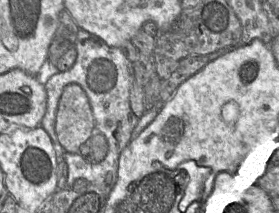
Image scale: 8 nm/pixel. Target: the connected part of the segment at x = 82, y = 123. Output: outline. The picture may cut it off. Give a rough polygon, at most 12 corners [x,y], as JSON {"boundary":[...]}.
{"boundary":[[67,85],[55,131],[65,152],[78,154],[94,134],[87,94]]}

